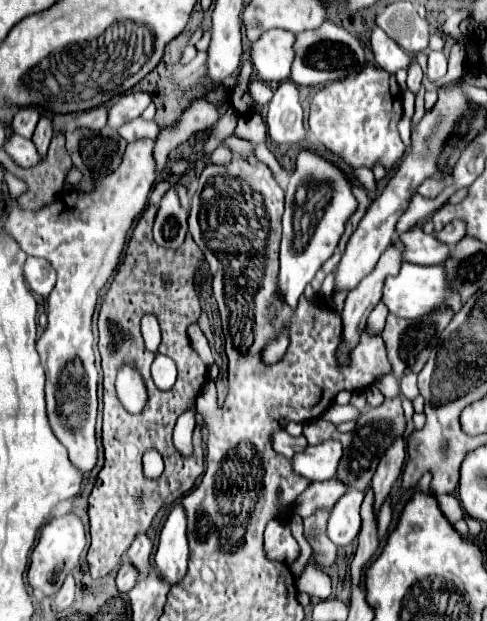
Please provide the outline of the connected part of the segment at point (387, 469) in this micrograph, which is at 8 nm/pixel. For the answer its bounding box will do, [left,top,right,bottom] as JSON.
[370,438,406,518]

